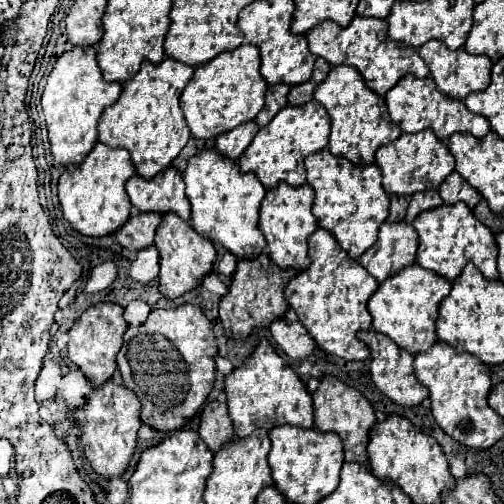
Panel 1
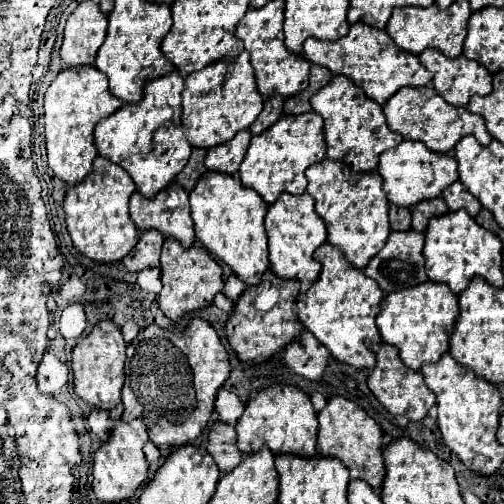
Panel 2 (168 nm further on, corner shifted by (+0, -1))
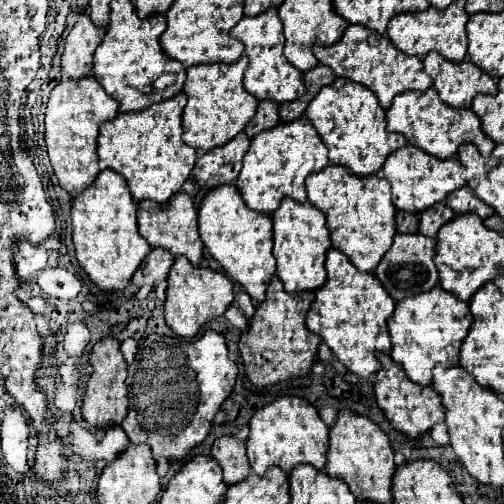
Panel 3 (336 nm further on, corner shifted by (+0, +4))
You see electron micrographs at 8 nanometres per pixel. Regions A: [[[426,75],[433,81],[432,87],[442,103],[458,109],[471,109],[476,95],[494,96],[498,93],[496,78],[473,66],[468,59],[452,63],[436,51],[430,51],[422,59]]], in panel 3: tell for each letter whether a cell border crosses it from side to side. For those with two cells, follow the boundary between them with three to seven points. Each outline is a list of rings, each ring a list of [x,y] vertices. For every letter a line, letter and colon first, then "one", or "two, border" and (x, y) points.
A: one

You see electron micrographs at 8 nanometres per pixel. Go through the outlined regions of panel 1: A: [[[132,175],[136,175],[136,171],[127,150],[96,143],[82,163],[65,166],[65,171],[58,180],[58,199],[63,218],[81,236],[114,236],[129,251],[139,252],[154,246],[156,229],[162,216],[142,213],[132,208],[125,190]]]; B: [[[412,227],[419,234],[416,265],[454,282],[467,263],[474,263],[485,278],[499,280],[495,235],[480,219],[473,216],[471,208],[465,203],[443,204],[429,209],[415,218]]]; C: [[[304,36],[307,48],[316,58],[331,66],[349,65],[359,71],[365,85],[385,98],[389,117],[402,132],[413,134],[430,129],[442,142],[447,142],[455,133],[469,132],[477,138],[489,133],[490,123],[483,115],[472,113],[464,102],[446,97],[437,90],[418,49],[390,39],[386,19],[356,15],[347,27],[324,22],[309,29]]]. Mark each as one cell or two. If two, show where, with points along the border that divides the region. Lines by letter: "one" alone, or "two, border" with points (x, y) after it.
A: two, border (133, 209), (128, 220), (114, 235)
B: one
C: two, border (429, 76), (419, 78), (412, 73), (405, 74), (384, 97)

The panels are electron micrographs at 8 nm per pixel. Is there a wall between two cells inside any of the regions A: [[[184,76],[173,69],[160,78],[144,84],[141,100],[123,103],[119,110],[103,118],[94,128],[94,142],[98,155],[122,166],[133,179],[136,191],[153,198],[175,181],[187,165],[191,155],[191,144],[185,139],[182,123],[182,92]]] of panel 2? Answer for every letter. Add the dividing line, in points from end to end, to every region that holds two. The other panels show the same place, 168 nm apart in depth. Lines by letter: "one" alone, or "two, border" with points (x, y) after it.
A: one

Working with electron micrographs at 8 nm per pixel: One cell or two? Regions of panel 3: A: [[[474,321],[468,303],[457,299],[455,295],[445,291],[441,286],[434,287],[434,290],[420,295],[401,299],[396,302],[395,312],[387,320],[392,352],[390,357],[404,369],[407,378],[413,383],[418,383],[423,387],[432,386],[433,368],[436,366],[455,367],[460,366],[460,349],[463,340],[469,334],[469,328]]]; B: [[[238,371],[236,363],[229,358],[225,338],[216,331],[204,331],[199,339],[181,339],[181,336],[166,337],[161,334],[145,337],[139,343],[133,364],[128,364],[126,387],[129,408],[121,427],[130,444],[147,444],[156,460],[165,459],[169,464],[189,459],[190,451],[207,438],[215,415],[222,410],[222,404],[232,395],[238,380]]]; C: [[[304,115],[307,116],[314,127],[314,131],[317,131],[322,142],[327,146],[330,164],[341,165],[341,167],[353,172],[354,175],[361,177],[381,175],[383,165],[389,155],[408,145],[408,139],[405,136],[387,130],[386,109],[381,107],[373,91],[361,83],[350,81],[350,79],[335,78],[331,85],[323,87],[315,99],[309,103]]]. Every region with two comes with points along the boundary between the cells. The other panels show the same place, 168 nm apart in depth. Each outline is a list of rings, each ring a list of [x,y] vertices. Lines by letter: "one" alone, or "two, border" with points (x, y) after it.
A: one
B: one
C: one

